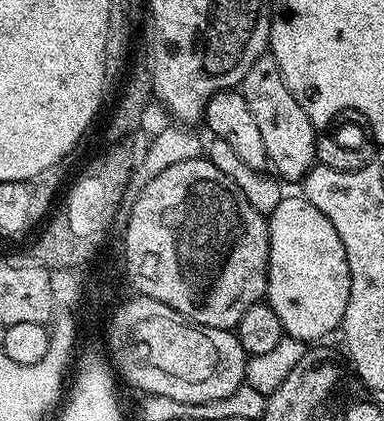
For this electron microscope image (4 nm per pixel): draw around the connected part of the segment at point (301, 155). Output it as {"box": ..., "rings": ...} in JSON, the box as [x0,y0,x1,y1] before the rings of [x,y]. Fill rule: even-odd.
{"box":[240,53,319,181],"rings":[[[267,53],[257,59],[252,69],[244,73],[240,90],[244,101],[248,101],[248,109],[256,120],[256,126],[260,128],[260,137],[264,137],[264,149],[270,158],[269,166],[273,174],[282,181],[305,179],[310,168],[315,166],[314,146],[319,132],[312,121],[308,121],[308,113],[300,109],[296,97],[292,97],[273,55]]]}

